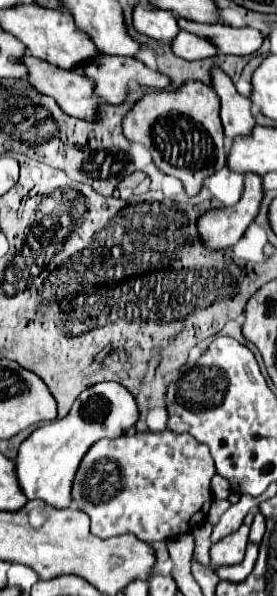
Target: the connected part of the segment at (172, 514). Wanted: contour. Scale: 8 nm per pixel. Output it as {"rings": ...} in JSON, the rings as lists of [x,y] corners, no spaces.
{"rings":[[[170,430],[138,432],[134,436],[96,442],[76,472],[72,496],[74,504],[90,516],[94,536],[112,538],[120,534],[134,534],[138,540],[152,544],[178,534],[186,534],[202,520],[206,520],[212,504],[210,480],[214,474],[216,468],[208,446],[196,442],[196,438],[190,434],[174,434]]]}

